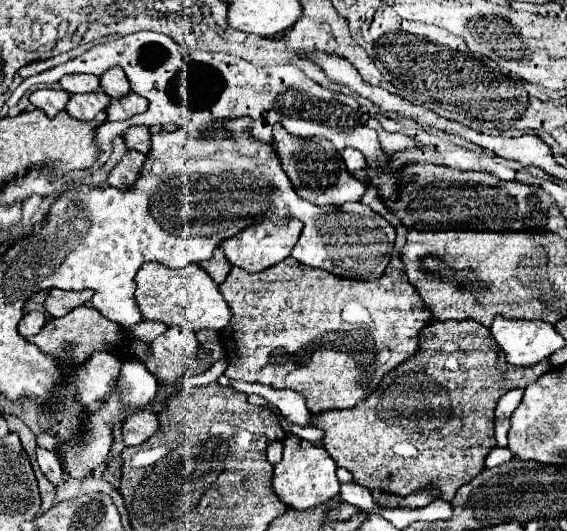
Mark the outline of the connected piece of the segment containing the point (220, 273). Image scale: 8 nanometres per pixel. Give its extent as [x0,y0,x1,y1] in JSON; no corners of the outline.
[199,247,231,285]

